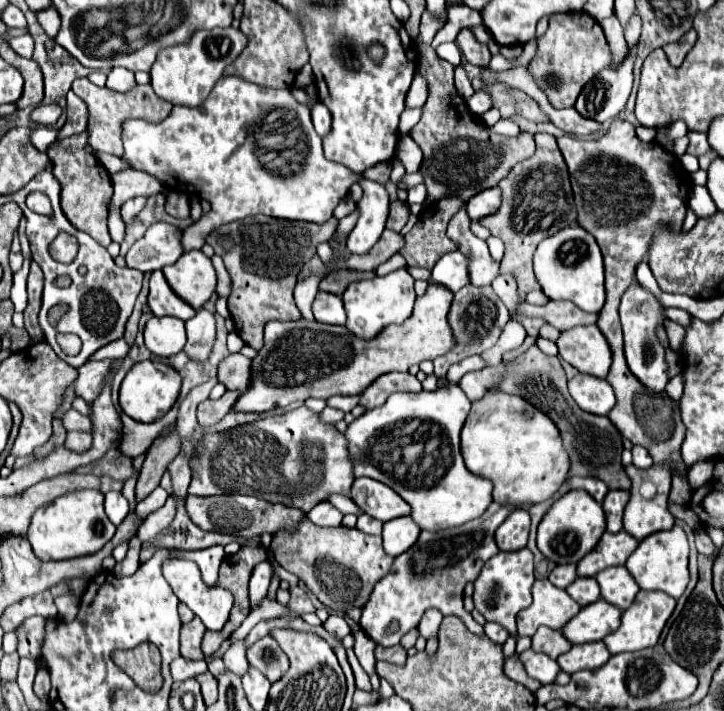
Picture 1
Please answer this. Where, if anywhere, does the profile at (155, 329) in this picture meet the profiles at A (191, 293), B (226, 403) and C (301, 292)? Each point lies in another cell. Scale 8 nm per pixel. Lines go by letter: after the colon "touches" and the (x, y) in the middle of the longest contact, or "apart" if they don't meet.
A: apart
B: apart
C: apart

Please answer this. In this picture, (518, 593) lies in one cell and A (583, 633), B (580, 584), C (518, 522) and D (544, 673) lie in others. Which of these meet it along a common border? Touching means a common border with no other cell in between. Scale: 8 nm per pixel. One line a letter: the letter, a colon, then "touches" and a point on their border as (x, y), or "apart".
A: apart
B: apart
C: touches (513, 551)
D: touches (523, 650)

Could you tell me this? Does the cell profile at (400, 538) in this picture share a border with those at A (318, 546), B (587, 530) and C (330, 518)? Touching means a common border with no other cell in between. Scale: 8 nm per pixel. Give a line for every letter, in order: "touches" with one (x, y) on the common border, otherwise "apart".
A: touches (383, 548)
B: apart
C: apart

